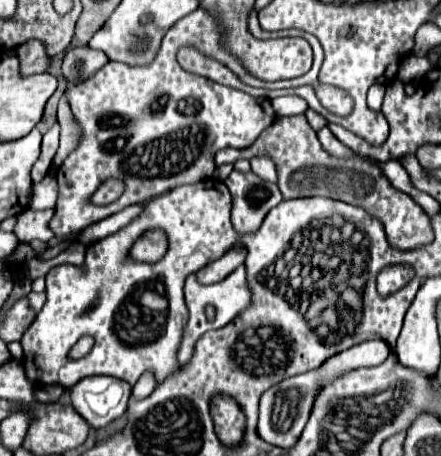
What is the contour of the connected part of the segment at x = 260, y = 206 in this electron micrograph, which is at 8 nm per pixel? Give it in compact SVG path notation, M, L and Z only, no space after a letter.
M233 170L225 184L233 196L231 222L241 234L255 232L261 226L267 212L283 200L277 184L265 182L253 172L245 174Z

